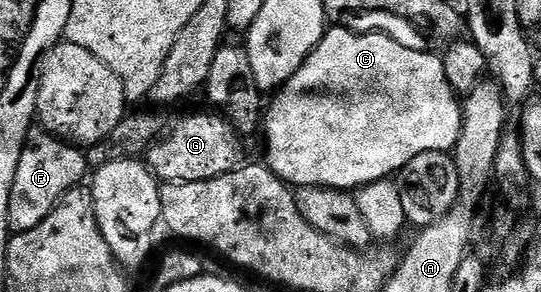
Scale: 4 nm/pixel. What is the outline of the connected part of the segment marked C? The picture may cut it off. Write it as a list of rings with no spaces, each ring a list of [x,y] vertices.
[[[329,28],[321,41],[316,44],[314,51],[298,67],[298,71],[285,83],[281,85],[276,97],[271,98],[266,109],[266,116],[262,121],[262,134],[264,141],[268,144],[268,158],[266,164],[274,171],[289,187],[322,187],[323,189],[343,189],[345,191],[356,191],[361,186],[372,184],[384,178],[391,178],[405,169],[411,161],[418,159],[418,155],[427,153],[448,153],[456,148],[462,123],[464,122],[464,111],[461,98],[450,87],[446,79],[444,62],[439,56],[432,53],[423,53],[420,49],[411,49],[384,33],[351,33],[348,29]]]

